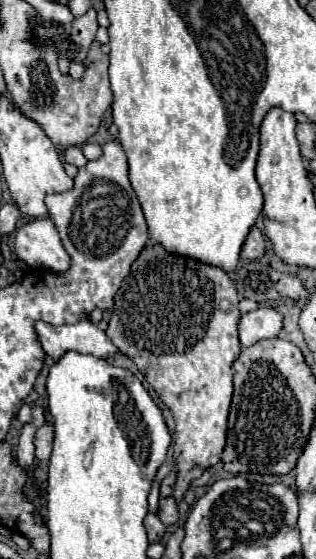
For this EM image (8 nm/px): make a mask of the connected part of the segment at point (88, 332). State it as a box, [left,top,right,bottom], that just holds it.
[36,319,118,361]

